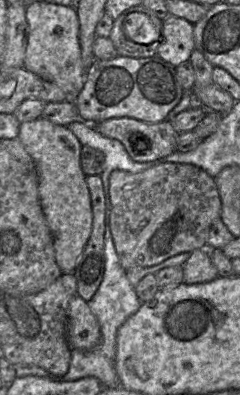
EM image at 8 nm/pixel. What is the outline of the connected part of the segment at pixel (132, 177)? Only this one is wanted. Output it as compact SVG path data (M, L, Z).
M162 163L136 174L115 170L109 178L109 195L111 202L110 230L120 264L126 272L133 267L152 267L158 265L181 253L192 253L195 250L208 249L207 239L210 228L221 217L222 205L215 179L209 176L204 170L190 164Z

